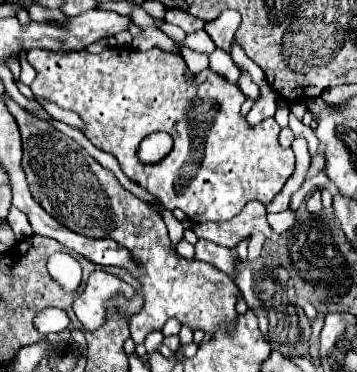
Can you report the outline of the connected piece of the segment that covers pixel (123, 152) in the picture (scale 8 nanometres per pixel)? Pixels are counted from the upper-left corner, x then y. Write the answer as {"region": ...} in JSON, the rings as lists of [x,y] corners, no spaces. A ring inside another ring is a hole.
{"region":[[[110,47],[98,55],[90,51],[52,53],[36,48],[26,55],[26,59],[36,69],[36,79],[30,85],[34,95],[48,97],[62,109],[78,113],[78,117],[84,121],[84,135],[98,149],[112,153],[122,171],[150,191],[162,205],[166,205],[166,209],[182,209],[194,223],[228,221],[238,215],[248,201],[260,201],[266,205],[282,191],[284,183],[294,173],[294,153],[282,149],[278,143],[280,125],[274,119],[264,119],[254,127],[248,125],[246,117],[240,115],[244,93],[238,85],[230,83],[212,69],[196,73],[194,81],[188,83],[188,67],[178,53],[168,53],[158,47],[150,51]],[[154,131],[170,133],[174,147],[162,161],[144,165],[138,159],[138,147],[140,141]]]}

